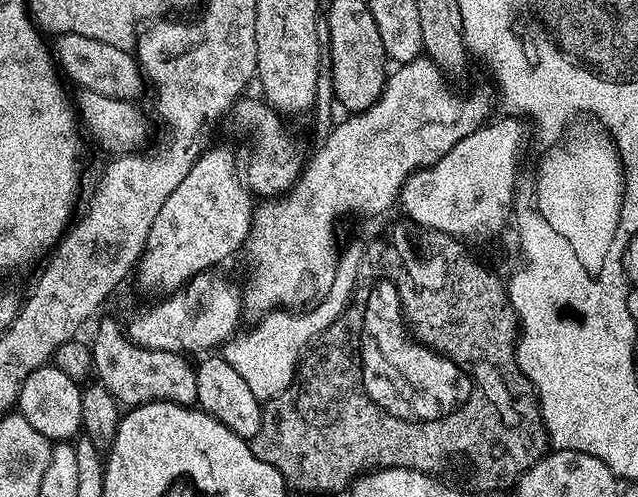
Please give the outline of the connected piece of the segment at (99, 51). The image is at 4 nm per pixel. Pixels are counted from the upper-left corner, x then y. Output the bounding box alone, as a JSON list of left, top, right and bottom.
[54,34,146,102]

